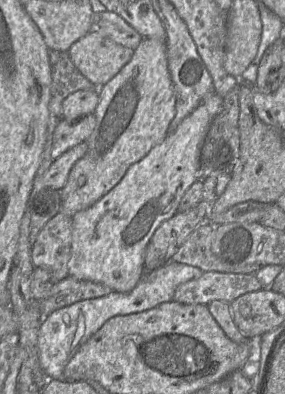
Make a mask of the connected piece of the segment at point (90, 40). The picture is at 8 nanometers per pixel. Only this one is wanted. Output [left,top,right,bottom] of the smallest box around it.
[67,31,133,87]

